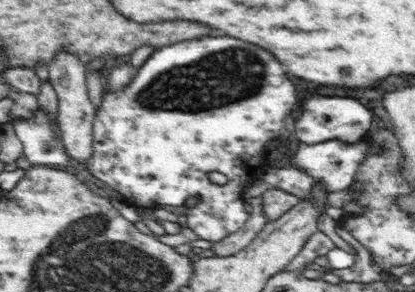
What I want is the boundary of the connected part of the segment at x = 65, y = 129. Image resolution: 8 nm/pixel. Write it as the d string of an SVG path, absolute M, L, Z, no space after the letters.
M57 53L49 65L49 79L58 95L58 110L55 119L62 132L62 144L71 158L77 159L79 165L89 161L93 153L93 124L96 110L89 100L85 85L85 67L73 53Z

